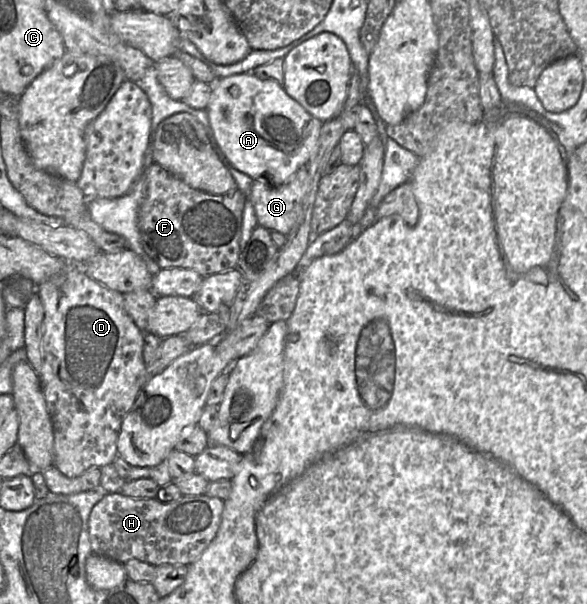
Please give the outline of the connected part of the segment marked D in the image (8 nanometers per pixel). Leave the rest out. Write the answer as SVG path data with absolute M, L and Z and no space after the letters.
M67 262L65 271L39 284L36 293L44 308L42 365L38 376L52 421L54 466L64 476L74 478L90 467L112 464L117 456L122 420L143 386L144 332L127 314L123 294L93 280L75 263Z

